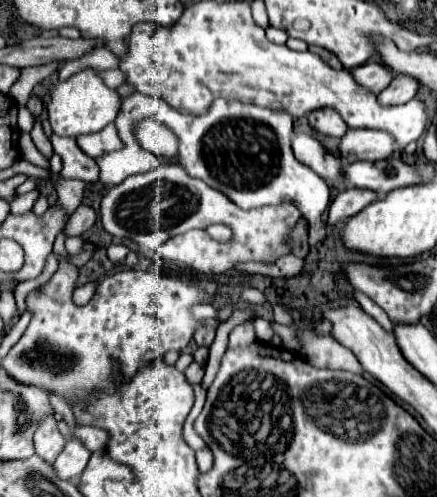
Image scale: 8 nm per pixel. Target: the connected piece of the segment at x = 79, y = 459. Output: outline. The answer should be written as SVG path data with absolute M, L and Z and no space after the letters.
M71 439L67 441L63 453L57 457L57 461L53 463L55 467L55 473L61 477L61 479L67 479L67 481L73 481L77 475L83 473L87 461L91 457L91 451L77 439Z

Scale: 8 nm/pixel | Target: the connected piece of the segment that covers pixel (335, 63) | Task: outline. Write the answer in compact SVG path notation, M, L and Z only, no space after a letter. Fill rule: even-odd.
M309 45L309 51L311 53L317 53L319 57L323 57L323 61L327 61L333 69L341 69L343 65L341 65L341 61L333 55L333 53L329 53L327 49L323 49L323 47L317 47L317 45Z

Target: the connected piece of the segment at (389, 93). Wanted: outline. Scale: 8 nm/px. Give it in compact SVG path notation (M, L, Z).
M395 75L387 85L387 89L383 89L377 97L381 105L399 105L413 99L417 89L419 89L419 83L415 79L405 75Z

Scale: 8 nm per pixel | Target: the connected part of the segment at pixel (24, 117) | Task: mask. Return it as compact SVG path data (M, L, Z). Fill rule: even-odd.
M27 107L19 109L19 127L21 127L21 131L31 131L33 125L35 125L35 121L37 121L35 115L31 115Z

